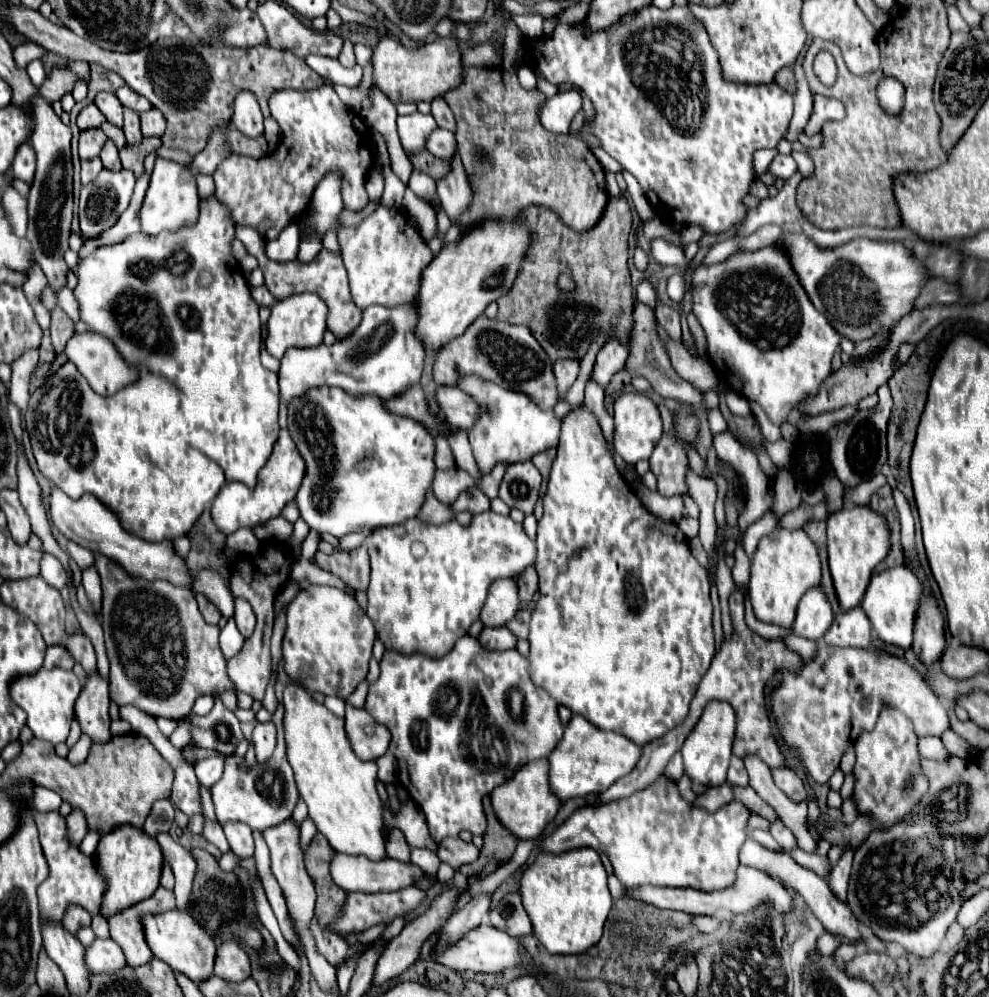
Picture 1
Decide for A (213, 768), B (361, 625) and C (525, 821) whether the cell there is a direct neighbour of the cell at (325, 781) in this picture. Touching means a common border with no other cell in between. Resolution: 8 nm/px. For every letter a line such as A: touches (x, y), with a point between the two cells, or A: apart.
A: apart
B: touches (301, 686)
C: apart

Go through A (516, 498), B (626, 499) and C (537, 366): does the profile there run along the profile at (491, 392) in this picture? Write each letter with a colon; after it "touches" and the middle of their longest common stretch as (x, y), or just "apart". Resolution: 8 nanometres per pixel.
A: touches (518, 462)
B: touches (559, 433)
C: touches (505, 388)

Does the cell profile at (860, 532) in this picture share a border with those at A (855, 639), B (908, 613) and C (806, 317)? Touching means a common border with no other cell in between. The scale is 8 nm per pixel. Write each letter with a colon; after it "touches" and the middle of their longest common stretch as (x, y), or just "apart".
A: touches (853, 607)
B: touches (866, 588)
C: apart

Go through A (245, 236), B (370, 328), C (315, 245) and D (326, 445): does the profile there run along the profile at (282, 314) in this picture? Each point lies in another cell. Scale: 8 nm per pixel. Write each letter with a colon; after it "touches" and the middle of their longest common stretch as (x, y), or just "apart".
A: touches (317, 296)
B: touches (299, 348)
C: apart
D: apart

